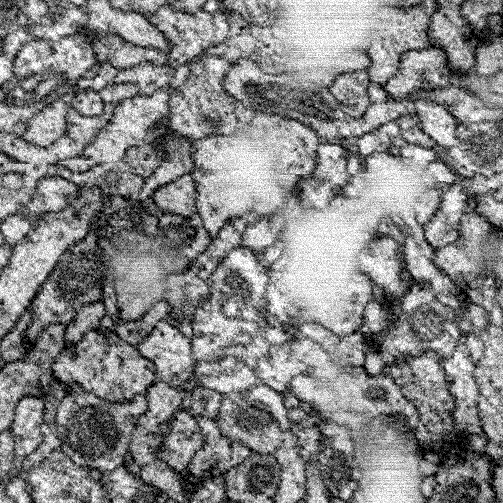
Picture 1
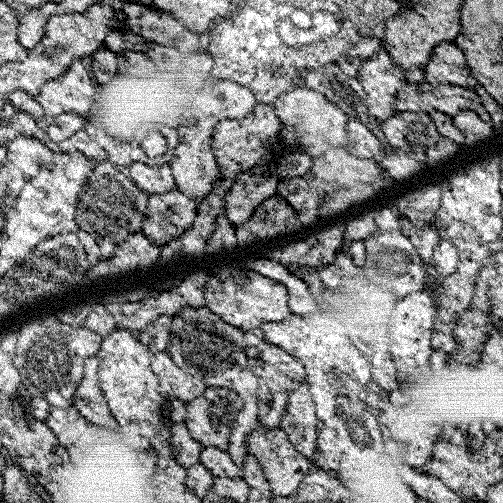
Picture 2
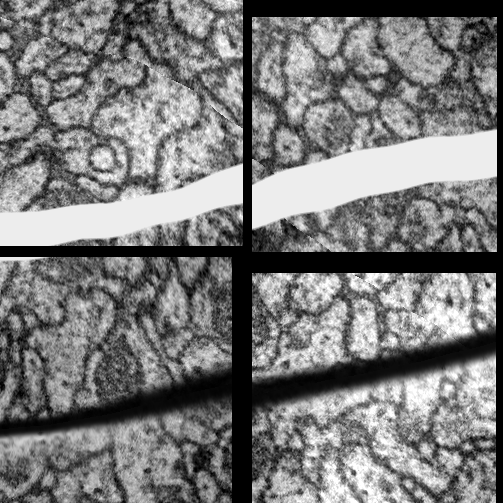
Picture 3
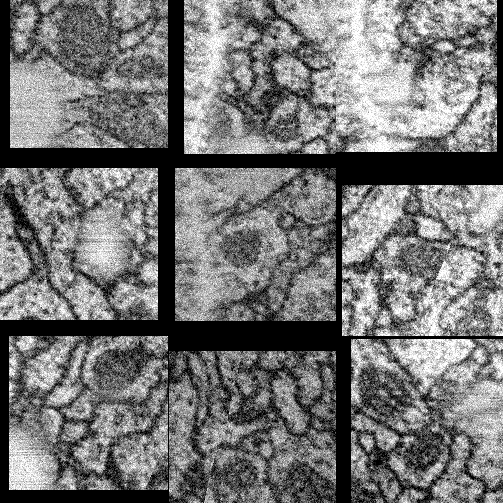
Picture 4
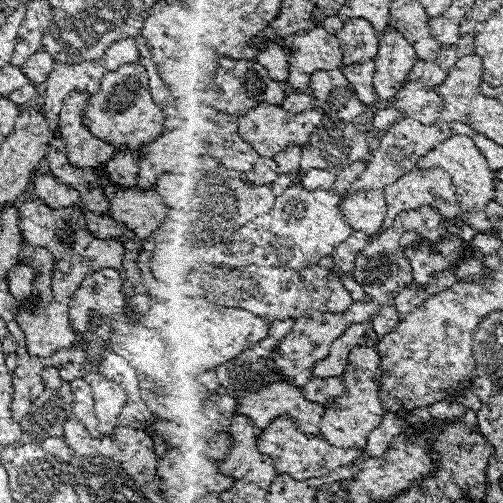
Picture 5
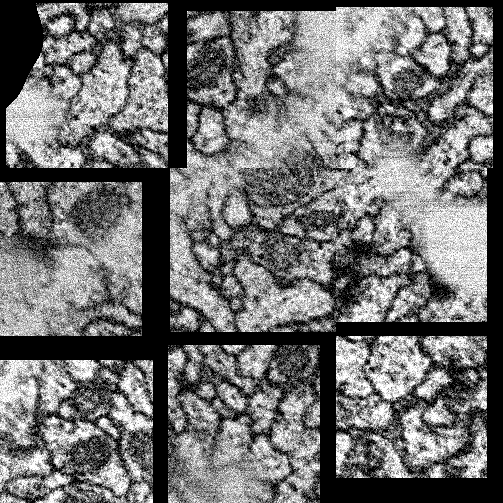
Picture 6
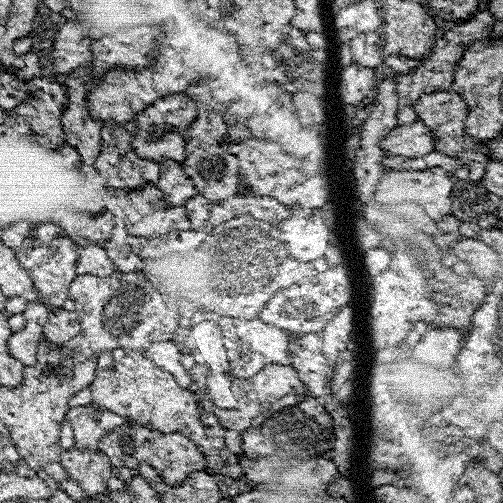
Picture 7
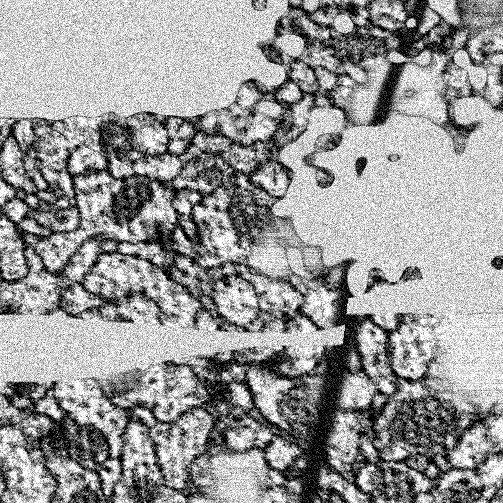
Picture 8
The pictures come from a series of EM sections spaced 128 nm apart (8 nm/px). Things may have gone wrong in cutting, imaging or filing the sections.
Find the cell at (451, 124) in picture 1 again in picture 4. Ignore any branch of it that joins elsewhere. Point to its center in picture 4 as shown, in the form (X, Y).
(290, 73)

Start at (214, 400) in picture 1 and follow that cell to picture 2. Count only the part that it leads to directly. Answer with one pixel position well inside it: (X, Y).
(155, 336)

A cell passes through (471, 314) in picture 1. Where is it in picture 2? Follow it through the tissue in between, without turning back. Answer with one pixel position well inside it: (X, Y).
(446, 257)

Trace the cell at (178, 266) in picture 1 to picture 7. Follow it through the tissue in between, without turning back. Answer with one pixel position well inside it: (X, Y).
(176, 185)

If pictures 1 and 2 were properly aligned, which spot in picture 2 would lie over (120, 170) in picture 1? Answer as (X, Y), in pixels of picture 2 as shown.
(103, 145)

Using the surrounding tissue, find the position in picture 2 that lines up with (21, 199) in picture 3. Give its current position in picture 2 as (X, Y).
(70, 182)

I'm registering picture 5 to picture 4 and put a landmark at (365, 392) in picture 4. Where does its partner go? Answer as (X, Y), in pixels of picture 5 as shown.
(152, 400)

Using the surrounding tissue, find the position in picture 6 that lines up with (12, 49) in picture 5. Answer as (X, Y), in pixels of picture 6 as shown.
(81, 14)

